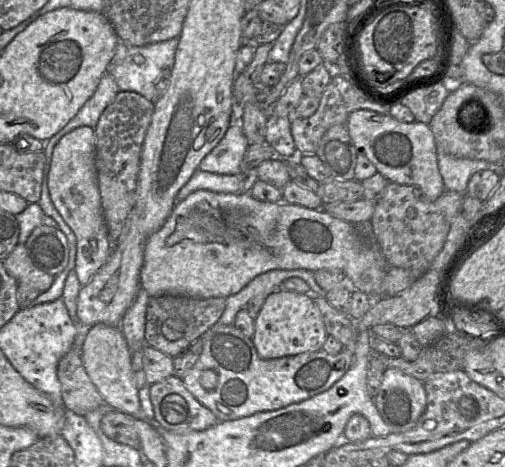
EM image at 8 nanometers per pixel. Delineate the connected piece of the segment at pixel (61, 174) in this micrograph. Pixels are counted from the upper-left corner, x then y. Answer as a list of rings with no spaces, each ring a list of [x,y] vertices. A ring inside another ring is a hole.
[[[77,127],[55,145],[48,174],[48,190],[52,203],[76,236],[75,272],[81,286],[108,260],[111,242],[101,206],[95,167],[96,136],[94,128]]]

